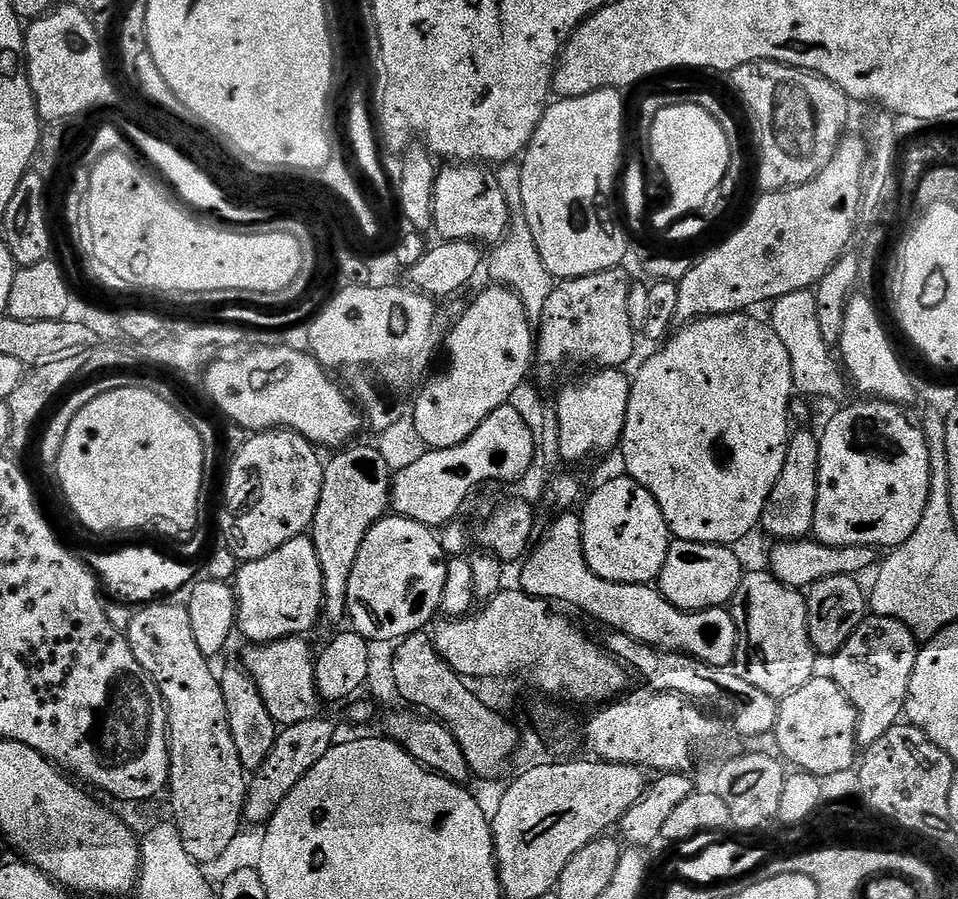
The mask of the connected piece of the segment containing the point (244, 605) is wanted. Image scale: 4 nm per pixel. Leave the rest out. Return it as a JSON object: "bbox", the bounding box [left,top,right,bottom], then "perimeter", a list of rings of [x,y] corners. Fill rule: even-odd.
{"bbox":[234,535,324,645],"perimeter":[[[311,535],[290,538],[286,546],[278,546],[274,554],[266,558],[245,560],[237,567],[234,577],[236,590],[236,628],[248,639],[249,645],[273,644],[276,640],[285,640],[288,636],[303,637],[316,623],[321,623],[324,611],[324,579],[322,566],[318,562],[318,550]]]}

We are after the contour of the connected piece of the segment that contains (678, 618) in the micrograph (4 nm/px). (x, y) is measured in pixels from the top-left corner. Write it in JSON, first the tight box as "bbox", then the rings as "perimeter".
{"bbox":[518,510,736,668],"perimeter":[[[568,510],[557,515],[560,517],[545,530],[544,537],[535,541],[523,561],[524,569],[518,581],[521,592],[557,605],[569,604],[585,612],[590,619],[605,624],[605,629],[630,634],[630,638],[638,642],[666,648],[669,652],[683,652],[715,668],[723,668],[735,661],[736,627],[727,607],[684,612],[674,607],[660,593],[659,587],[651,584],[619,584],[598,578],[598,574],[594,574],[586,562],[585,548],[582,546],[582,519],[576,514]]]}

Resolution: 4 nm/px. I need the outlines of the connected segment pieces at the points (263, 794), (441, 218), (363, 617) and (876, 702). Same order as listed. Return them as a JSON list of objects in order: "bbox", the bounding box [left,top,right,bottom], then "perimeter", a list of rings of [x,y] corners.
[{"bbox":[244,715,337,826],"perimeter":[[[316,715],[312,720],[289,724],[277,735],[274,748],[263,765],[251,773],[248,782],[248,797],[244,803],[244,820],[259,826],[267,825],[272,815],[282,806],[286,794],[322,762],[322,758],[332,749],[337,739],[336,728],[323,715]]]},{"bbox":[432,162,510,246],"perimeter":[[[456,162],[451,166],[444,166],[437,171],[436,181],[434,182],[434,206],[432,207],[432,228],[434,232],[437,232],[441,241],[447,242],[449,240],[471,240],[481,246],[495,246],[504,239],[504,235],[508,233],[508,221],[510,219],[508,214],[508,207],[506,206],[506,198],[502,195],[502,186],[498,186],[498,178],[496,177],[495,171],[489,170],[487,167],[477,166],[472,162]]]},{"bbox":[346,515,449,645],"perimeter":[[[385,515],[366,534],[366,542],[362,542],[358,558],[354,558],[354,570],[350,570],[346,616],[349,621],[352,619],[351,631],[362,634],[370,642],[388,645],[402,641],[415,632],[425,631],[429,627],[427,624],[431,625],[441,611],[448,561],[449,557],[440,544],[439,535],[431,527],[408,517]]]},{"bbox":[831,615,918,749],"perimeter":[[[865,615],[863,622],[850,634],[850,638],[831,657],[832,679],[850,698],[856,711],[856,743],[861,749],[869,748],[886,730],[901,723],[904,707],[910,694],[910,674],[914,674],[914,662],[918,641],[914,633],[894,618]]]}]

